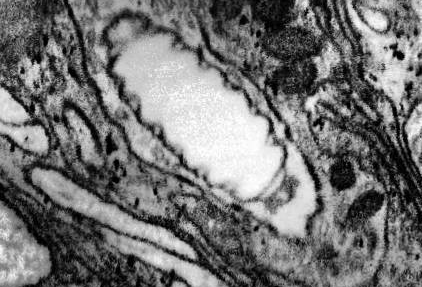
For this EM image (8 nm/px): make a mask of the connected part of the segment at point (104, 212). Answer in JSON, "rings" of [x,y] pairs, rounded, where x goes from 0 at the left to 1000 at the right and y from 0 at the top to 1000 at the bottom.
{"rings":[[[71,575],[71,582],[62,589],[62,617],[66,617],[66,631],[71,631],[85,659],[95,659],[95,666],[100,666],[133,721],[142,721],[142,728],[161,728],[161,735],[171,735],[171,742],[180,742],[180,749],[190,749],[190,756],[209,756],[209,763],[218,763],[218,770],[232,770],[232,777],[242,777],[242,784],[251,784],[251,791],[261,791],[261,798],[270,798],[270,805],[280,805],[280,812],[294,812],[294,819],[308,819],[308,826],[327,826],[327,833],[355,840],[355,847],[365,847],[365,854],[374,854],[374,861],[384,861],[384,868],[398,868],[398,875],[408,875],[408,882],[417,882],[417,889],[427,889],[427,895],[441,895],[441,902],[483,916],[483,909],[474,902],[474,889],[464,882],[464,868],[455,861],[455,847],[450,847],[450,840],[436,840],[436,833],[431,833],[427,819],[417,819],[403,791],[318,756],[313,742],[284,728],[280,714],[246,700],[242,686],[232,686],[227,672],[218,672],[209,652],[194,652],[190,638],[171,631],[171,624],[166,624],[161,610],[152,610],[147,596],[133,596],[133,589],[109,582],[109,575]]]}

